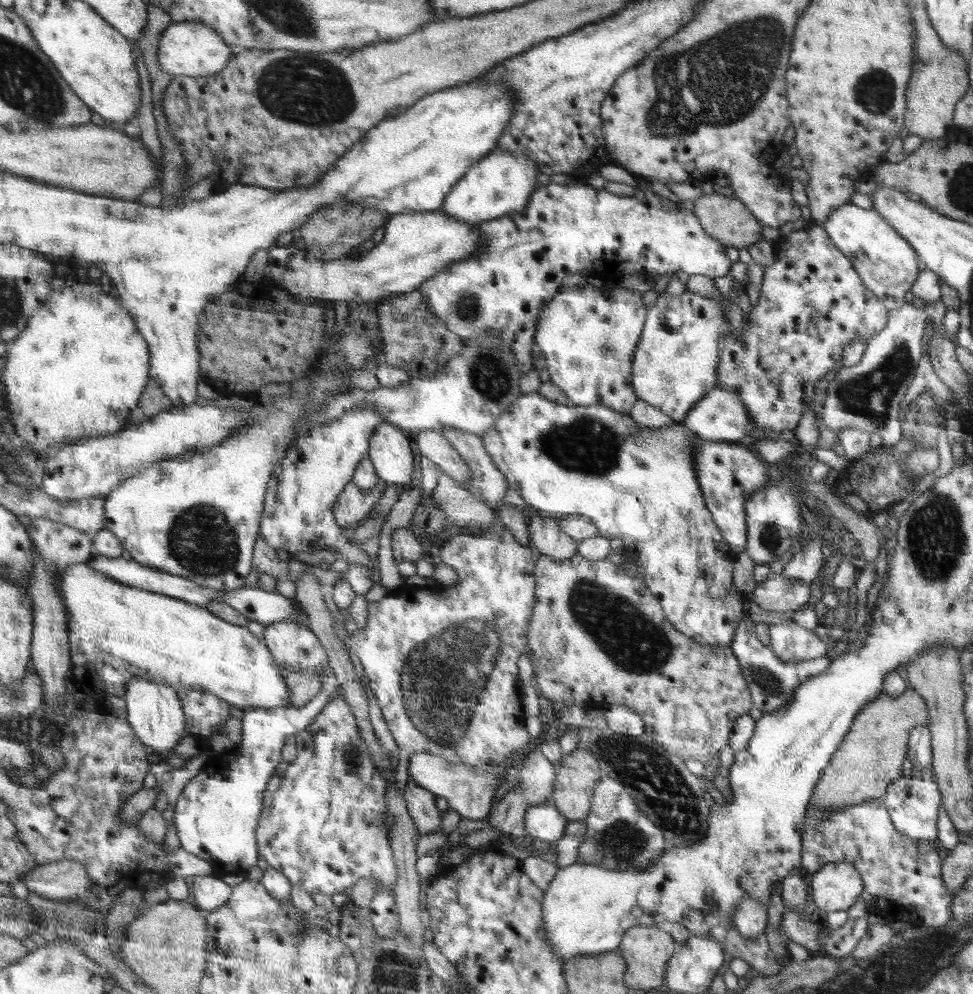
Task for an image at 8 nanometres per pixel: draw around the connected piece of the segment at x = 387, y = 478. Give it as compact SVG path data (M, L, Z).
M382 422L369 438L369 459L379 478L390 484L408 486L414 472L412 448L396 426Z

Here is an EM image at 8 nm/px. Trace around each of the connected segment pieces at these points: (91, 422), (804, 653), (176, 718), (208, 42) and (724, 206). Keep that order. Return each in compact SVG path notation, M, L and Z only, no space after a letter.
M95 280L95 284L78 284L78 286L66 286L64 291L54 291L50 299L38 309L33 318L31 318L29 327L10 345L10 362L6 366L6 372L2 374L5 384L5 393L7 396L7 407L11 412L11 420L15 426L19 439L24 439L31 444L35 454L44 454L54 444L60 442L71 442L75 444L90 438L108 436L114 432L120 432L126 429L129 424L131 414L139 407L139 404L145 401L147 386L152 380L152 353L149 342L146 337L138 330L137 321L134 320L133 313L124 305L120 296L116 292L106 293L102 290L101 282Z
M793 620L790 624L768 624L771 648L783 661L820 658L827 654L831 643L824 643L814 630L802 628Z
M135 678L129 684L126 698L128 720L138 737L145 742L146 747L154 750L155 755L166 758L175 756L174 748L184 740L186 732L186 712L182 697L177 687L152 682L149 678Z
M175 22L166 30L160 41L160 64L164 72L179 76L194 76L196 78L217 75L227 67L237 50L232 48L221 33L209 24L203 22Z
M716 192L713 194L704 194L702 198L697 198L690 206L697 213L702 229L714 239L722 242L722 245L725 245L727 248L748 248L750 244L763 241L762 221L758 220L750 212L750 209L746 208L746 205L741 200L738 200L735 195L724 196Z

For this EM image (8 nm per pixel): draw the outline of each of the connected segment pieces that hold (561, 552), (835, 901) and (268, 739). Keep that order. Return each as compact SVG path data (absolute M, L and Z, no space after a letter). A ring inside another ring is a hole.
M532 513L529 518L530 542L539 552L556 559L572 559L578 554L578 541L559 527L558 519Z
M828 863L812 876L812 896L823 913L846 910L856 902L862 888L861 873L852 864Z
M329 666L324 674L320 678L324 687L304 707L244 710L242 742L238 749L210 757L202 774L190 781L180 796L174 821L182 847L216 866L218 876L246 876L250 868L257 865L260 854L257 827L263 812L262 794L282 761L284 743L288 737L295 737L307 729L341 688Z

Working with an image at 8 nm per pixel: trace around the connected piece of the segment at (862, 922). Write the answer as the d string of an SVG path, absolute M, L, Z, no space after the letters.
M848 917L846 922L838 930L830 930L828 939L825 941L826 954L835 958L842 958L851 954L859 943L859 940L869 927L868 917Z

